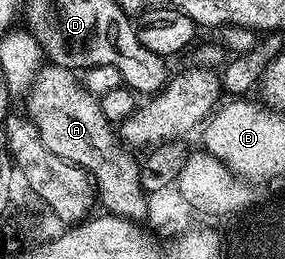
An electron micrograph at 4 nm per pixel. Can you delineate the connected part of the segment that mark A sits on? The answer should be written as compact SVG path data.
M47 64L27 91L25 101L25 113L37 132L41 132L45 148L91 175L98 205L103 205L108 215L142 223L147 217L148 195L143 192L139 180L140 163L126 154L128 151L117 139L112 123L102 114L100 99L83 89L80 79L72 71L64 66Z

